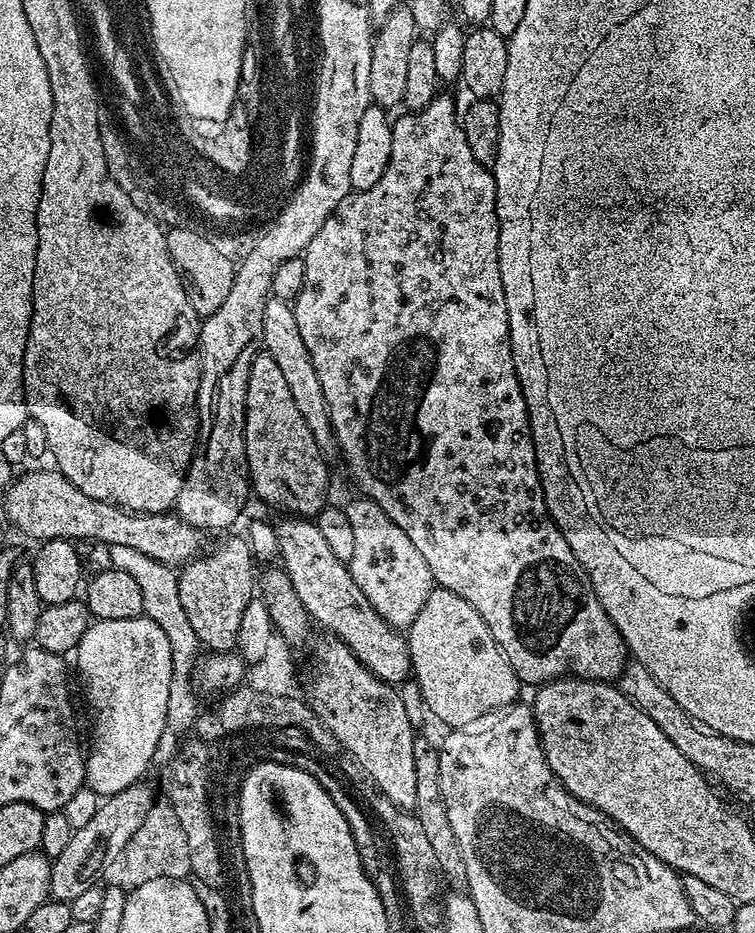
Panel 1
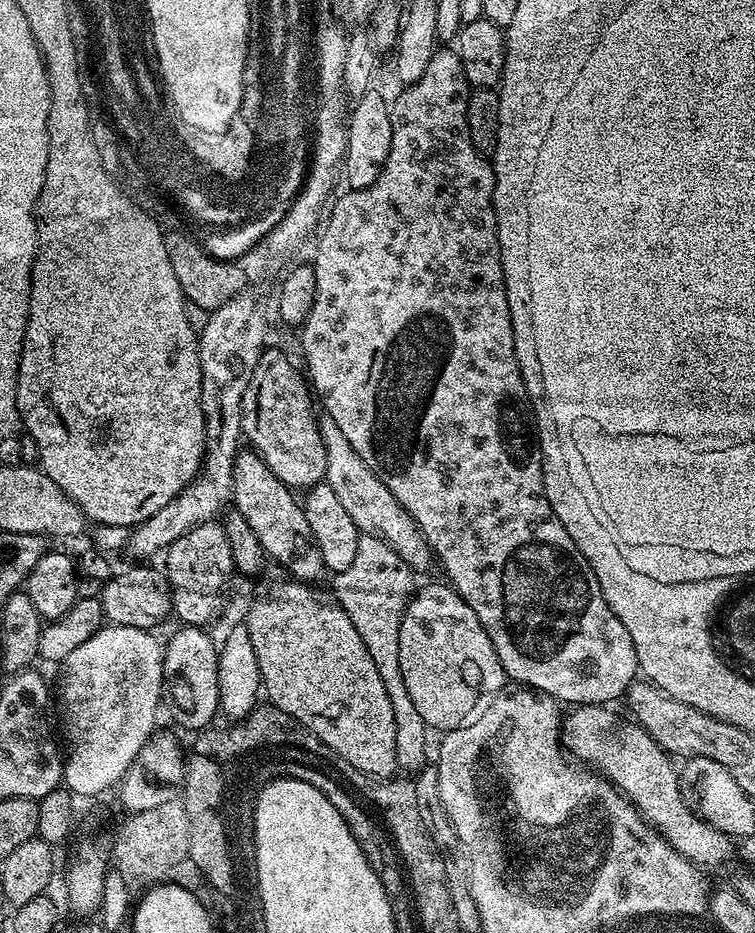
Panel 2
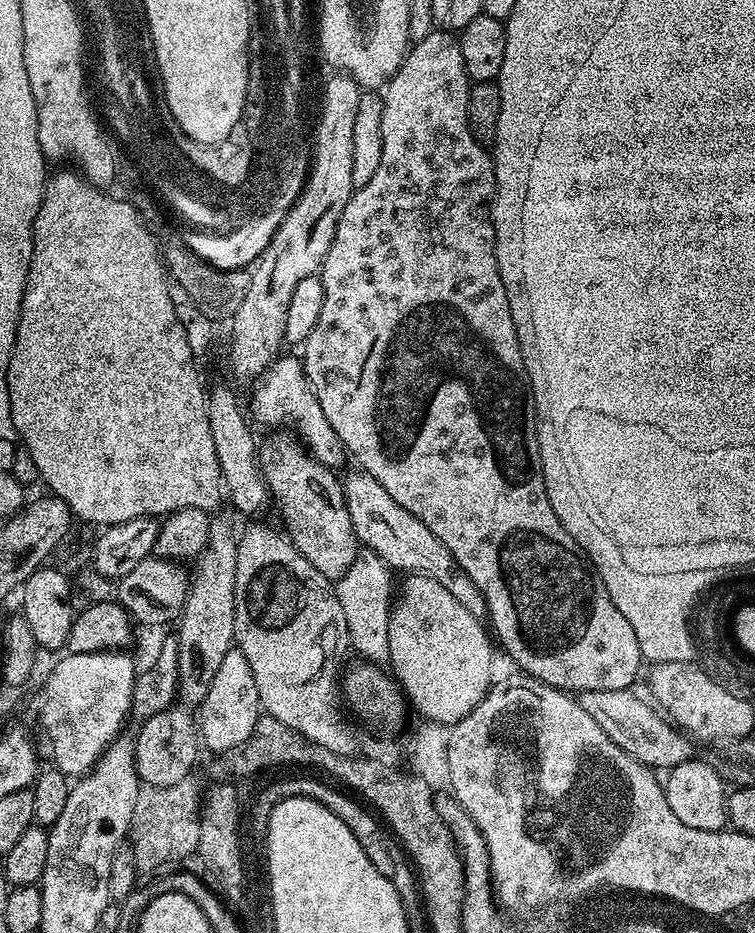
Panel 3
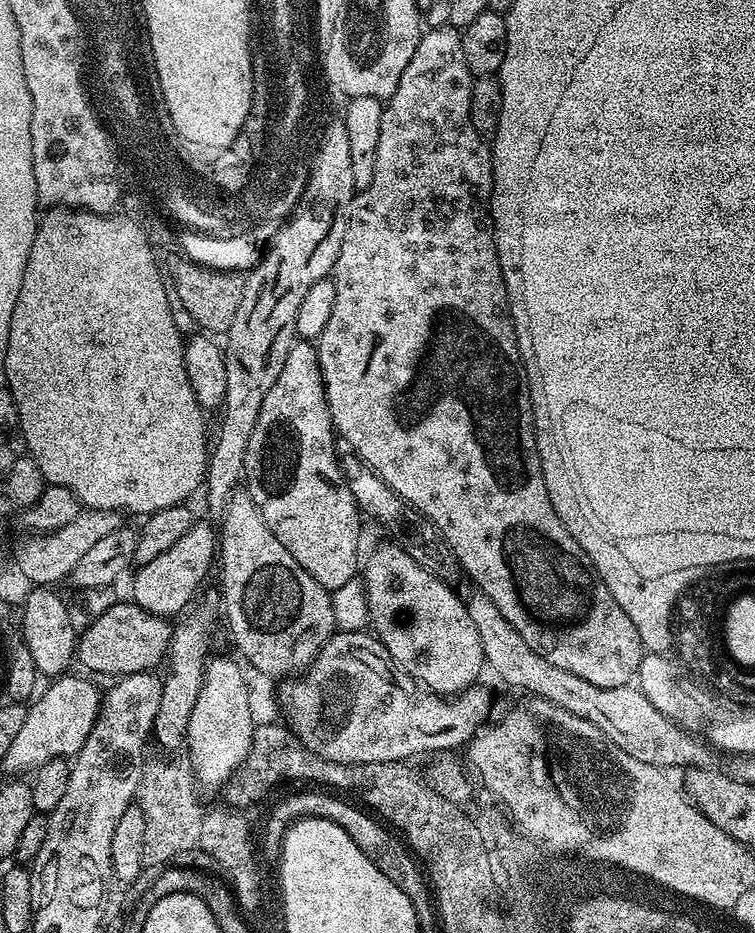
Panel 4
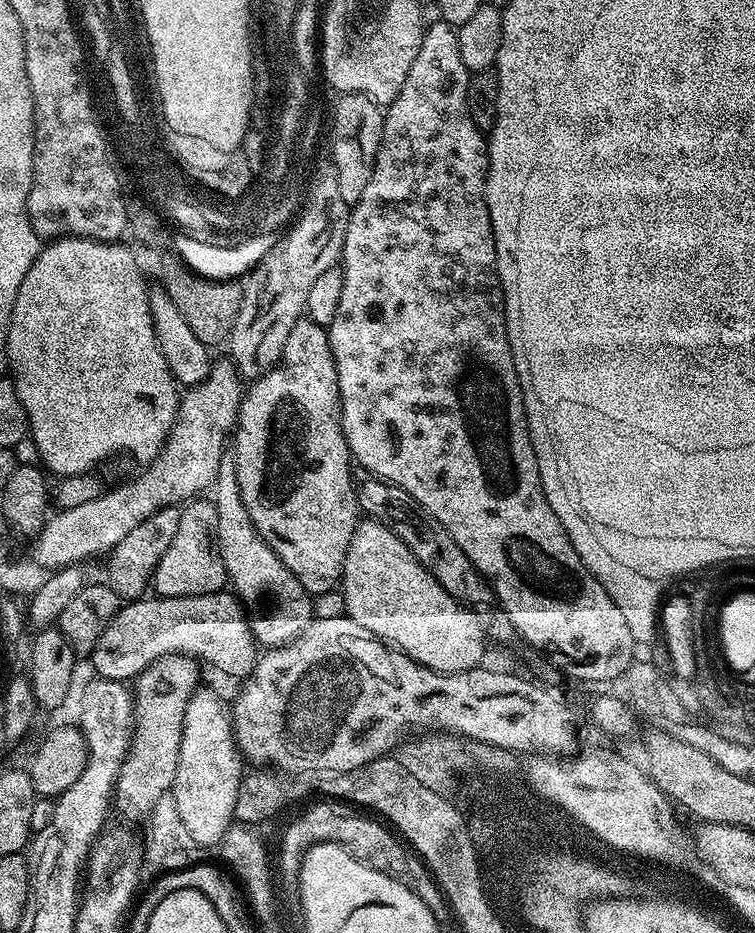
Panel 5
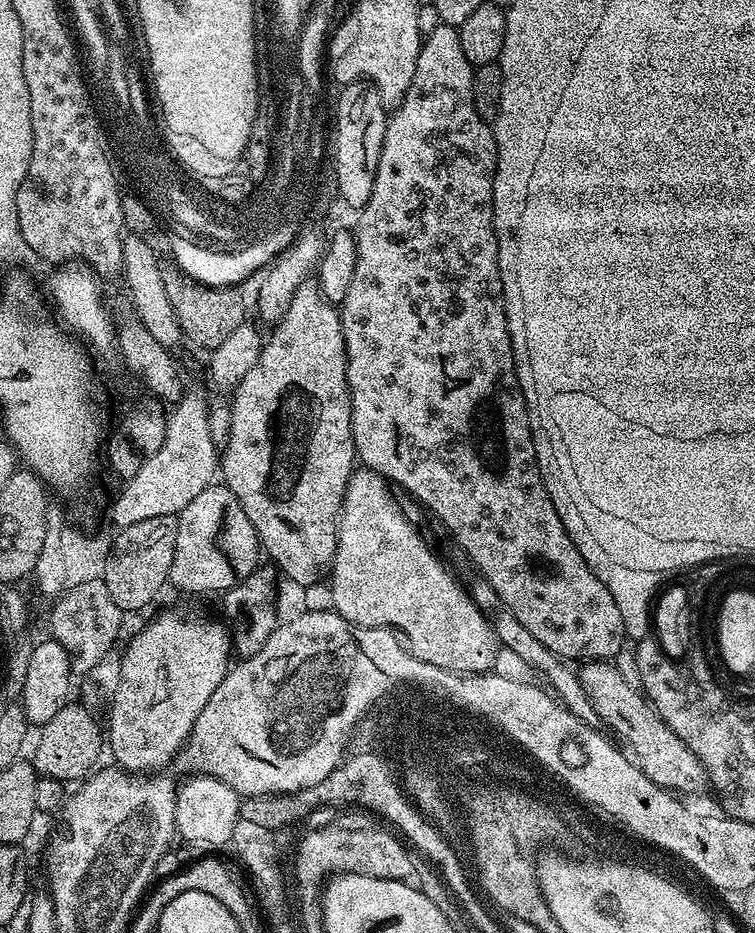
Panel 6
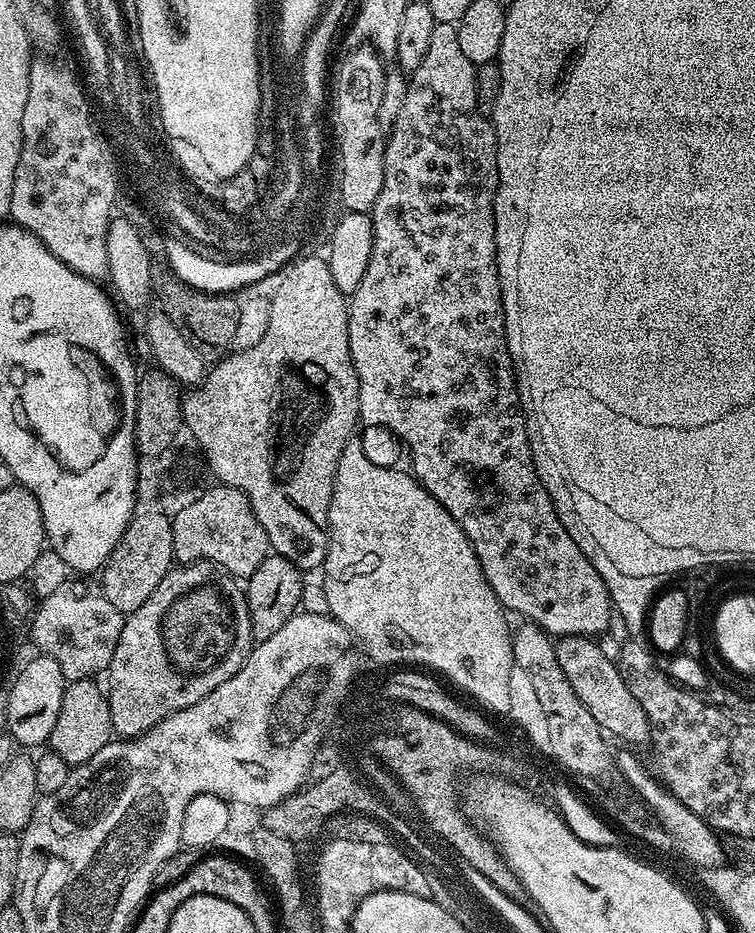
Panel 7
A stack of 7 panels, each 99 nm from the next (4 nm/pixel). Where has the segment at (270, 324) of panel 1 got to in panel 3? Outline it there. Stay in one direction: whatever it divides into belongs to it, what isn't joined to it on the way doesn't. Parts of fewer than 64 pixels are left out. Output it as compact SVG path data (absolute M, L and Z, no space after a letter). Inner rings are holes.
M355 471L348 477L345 475L342 483L346 510L350 514L357 541L367 551L378 554L378 558L386 561L389 568L397 573L434 578L434 582L444 587L465 610L470 610L470 614L481 618L487 617L488 607L482 598L482 590L478 590L478 586L470 582L470 574L458 567L450 550L446 550L446 546L442 546L442 542L434 538L430 529L421 520L414 518L410 510L398 506L398 502L394 502L394 498L386 494L382 482L375 480L369 472Z

